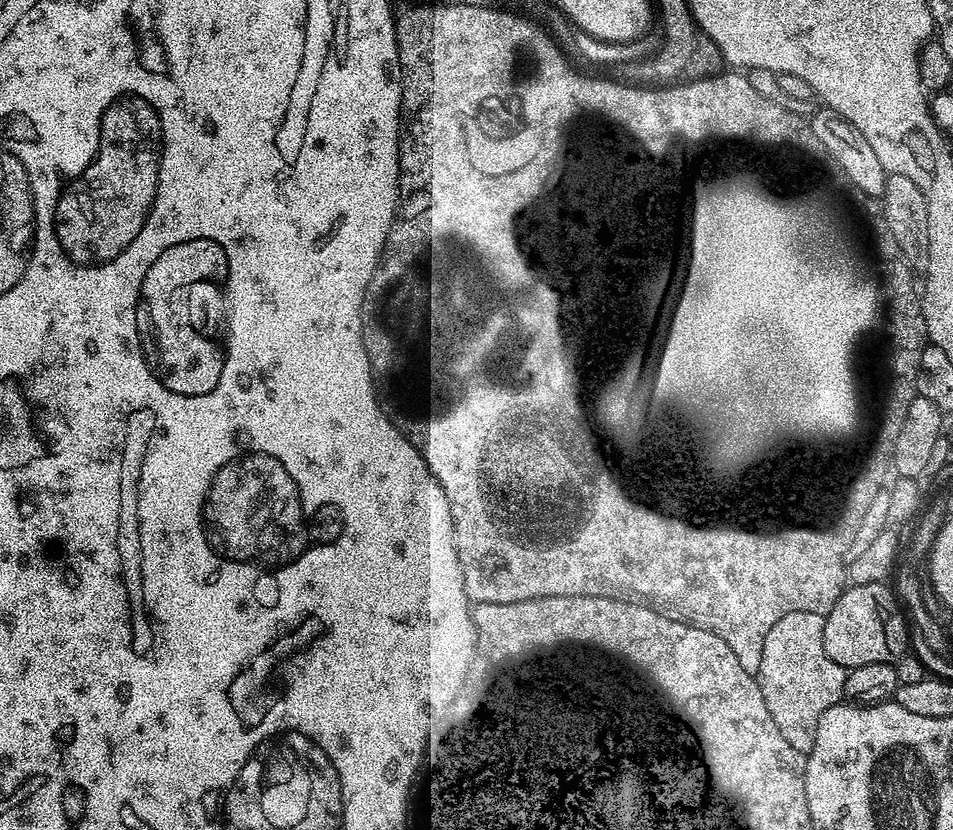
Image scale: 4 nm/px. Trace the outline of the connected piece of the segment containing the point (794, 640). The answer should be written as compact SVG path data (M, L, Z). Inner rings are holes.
M798 610L778 618L762 644L762 666L755 673L766 705L778 729L790 746L802 753L811 752L816 737L816 723L830 710L830 706L844 700L847 671L826 654L824 645L824 617Z

